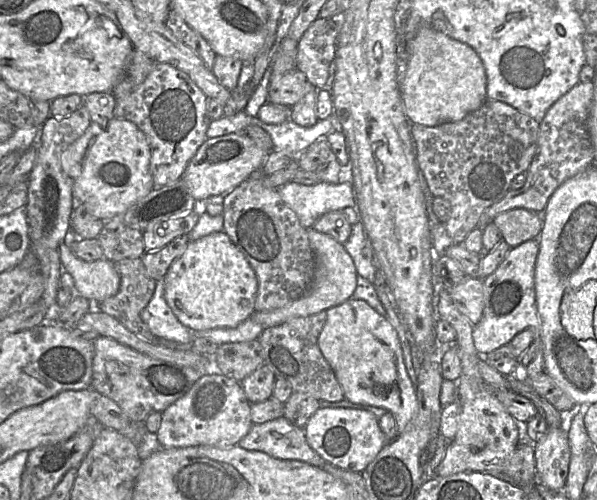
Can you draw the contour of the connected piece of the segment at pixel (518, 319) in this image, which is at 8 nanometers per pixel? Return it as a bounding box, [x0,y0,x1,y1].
[473,239,545,378]

